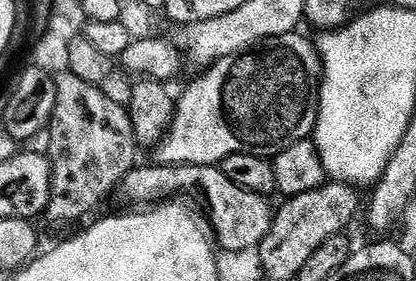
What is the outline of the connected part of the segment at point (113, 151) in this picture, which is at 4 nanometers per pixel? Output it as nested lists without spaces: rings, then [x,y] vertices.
[[[70,72],[56,74],[55,81],[57,86],[52,86],[51,89],[53,108],[47,126],[47,134],[49,133],[47,156],[52,169],[47,216],[49,215],[53,221],[73,221],[95,208],[97,203],[135,168],[138,164],[139,146],[128,108],[122,102],[120,105],[119,102],[112,101],[104,93],[105,89],[101,85],[92,85]]]

